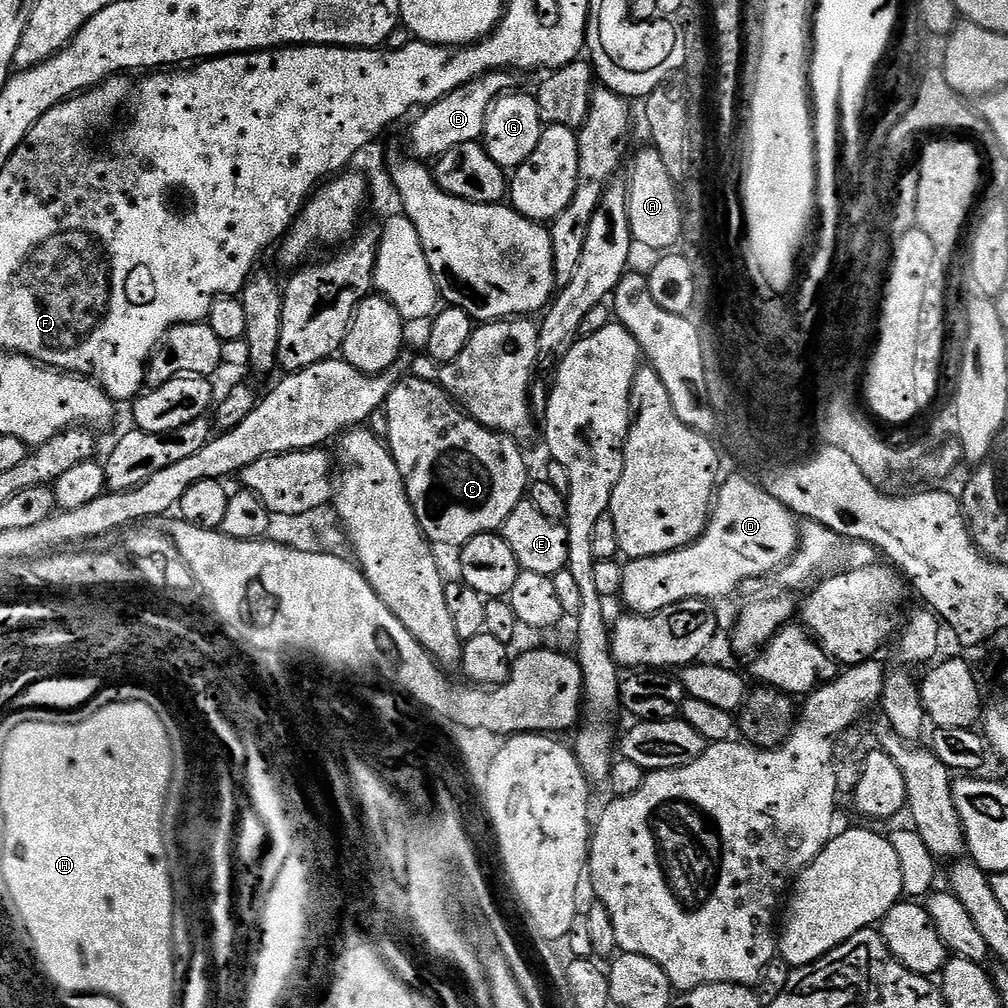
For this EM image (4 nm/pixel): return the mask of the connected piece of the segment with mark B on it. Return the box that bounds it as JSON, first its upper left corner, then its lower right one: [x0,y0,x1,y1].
[408,70,513,162]

